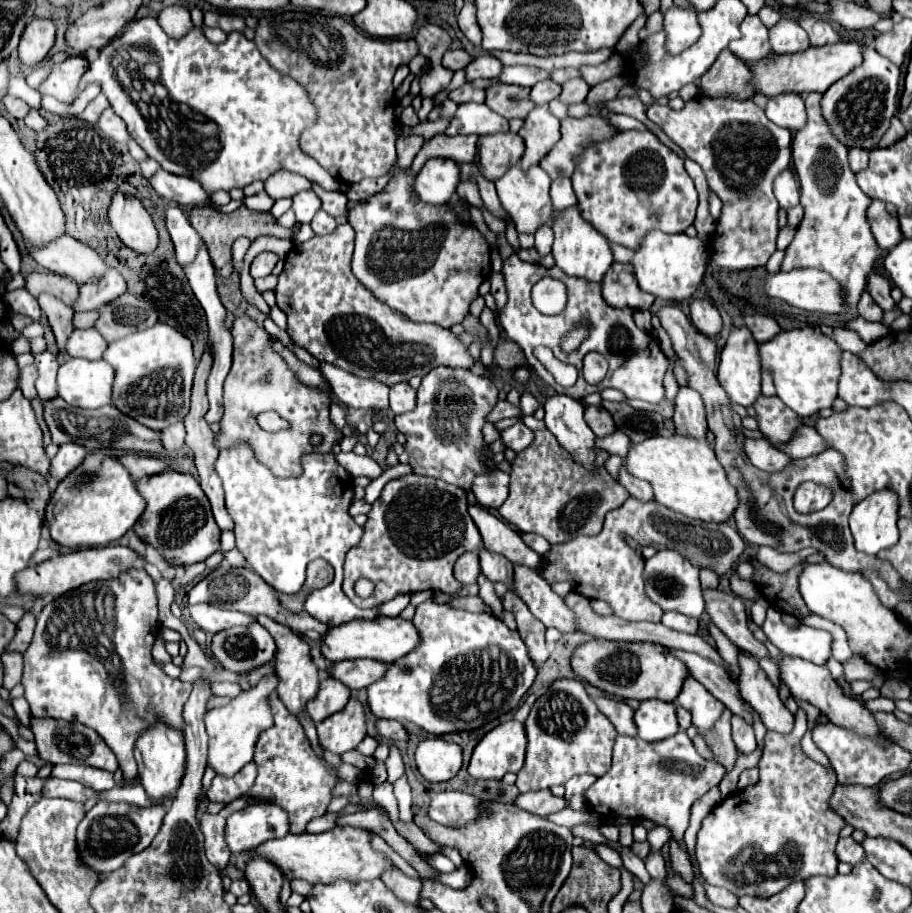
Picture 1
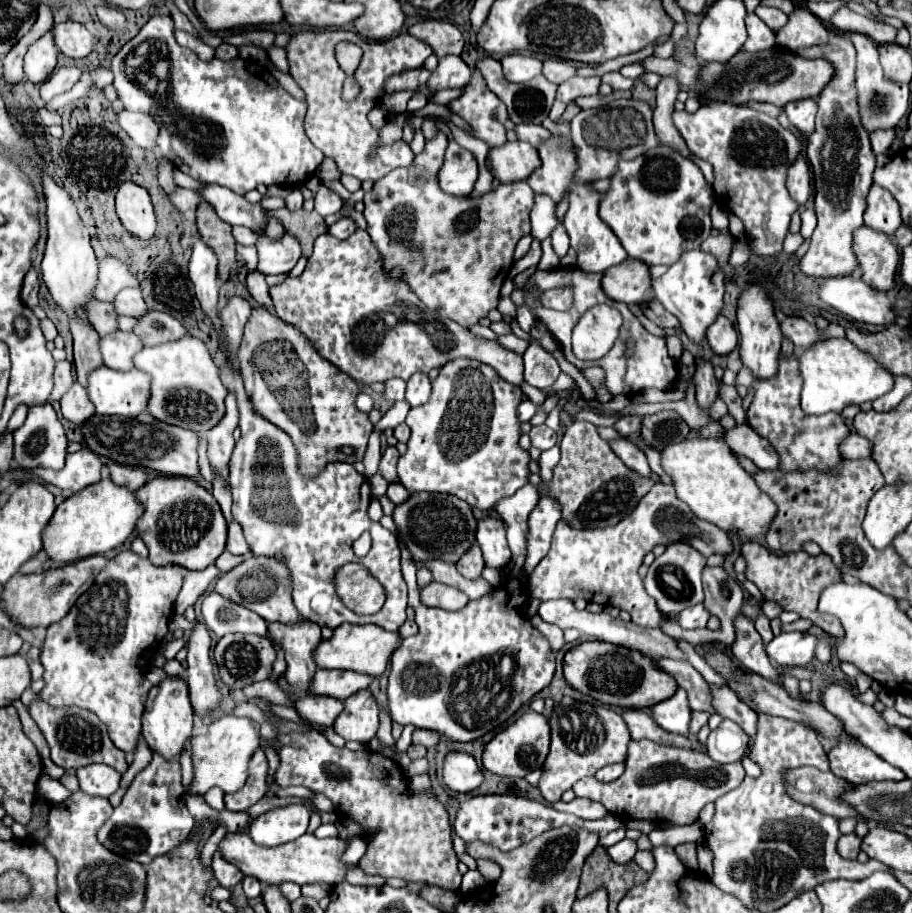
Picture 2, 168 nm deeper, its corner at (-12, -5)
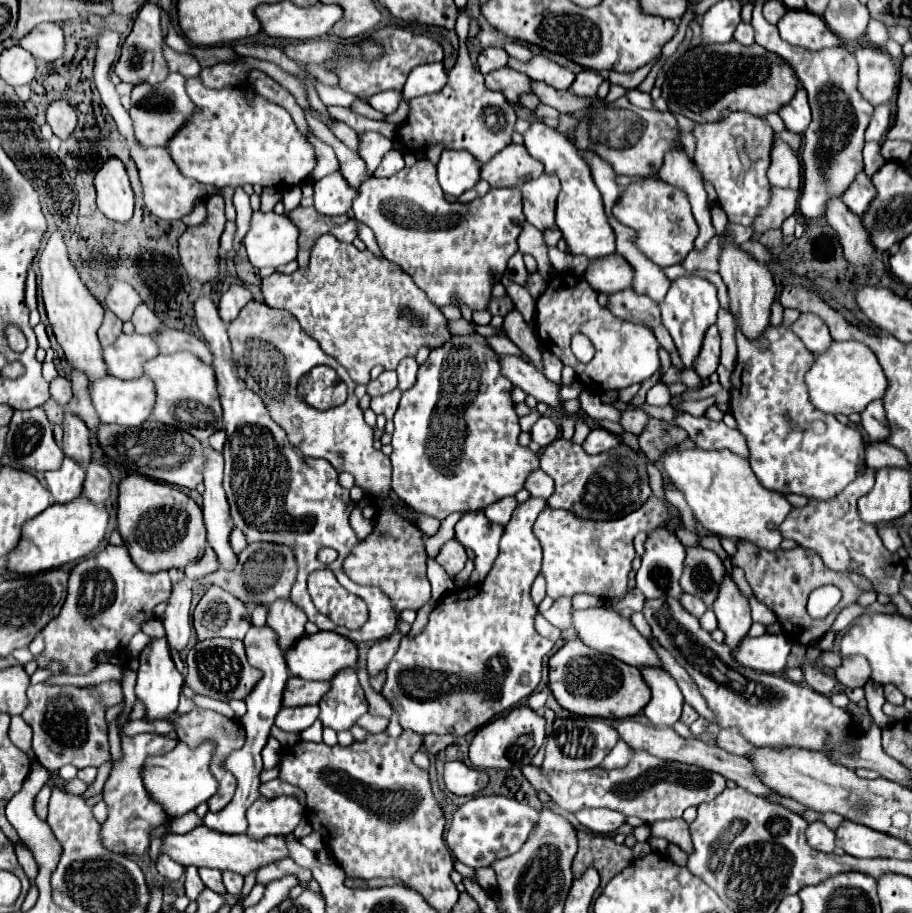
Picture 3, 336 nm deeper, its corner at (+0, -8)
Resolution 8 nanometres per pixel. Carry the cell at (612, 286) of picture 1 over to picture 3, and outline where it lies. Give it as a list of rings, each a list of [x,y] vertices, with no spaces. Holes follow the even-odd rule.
[[[614,253],[608,261],[596,261],[596,265],[588,265],[584,279],[594,291],[604,295],[614,295],[618,291],[630,289],[634,279],[634,269],[622,255]]]

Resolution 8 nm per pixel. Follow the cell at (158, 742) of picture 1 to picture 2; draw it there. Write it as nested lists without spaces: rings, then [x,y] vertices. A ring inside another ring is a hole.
[[[168,676],[160,684],[152,686],[144,706],[144,718],[142,718],[142,734],[152,752],[162,754],[164,758],[178,758],[182,748],[192,736],[192,722],[194,722],[194,712],[190,706],[188,684],[184,678]]]

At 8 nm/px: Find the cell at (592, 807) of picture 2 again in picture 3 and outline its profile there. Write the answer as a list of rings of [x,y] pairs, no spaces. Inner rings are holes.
[[[580,809],[574,815],[586,829],[600,835],[612,835],[626,821],[624,815],[608,809]]]

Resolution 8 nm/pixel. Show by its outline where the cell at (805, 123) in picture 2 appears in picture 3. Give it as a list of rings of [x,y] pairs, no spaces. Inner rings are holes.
[[[800,87],[796,91],[796,95],[792,97],[792,101],[788,105],[784,105],[778,115],[782,117],[784,125],[788,131],[802,135],[804,129],[808,129],[810,125],[810,107],[808,107],[808,99],[804,93],[804,87]]]

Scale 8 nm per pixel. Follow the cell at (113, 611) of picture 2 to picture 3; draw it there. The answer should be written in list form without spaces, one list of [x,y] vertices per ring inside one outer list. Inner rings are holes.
[[[106,545],[94,559],[78,563],[68,581],[68,597],[58,613],[44,629],[44,651],[34,657],[40,669],[52,663],[64,667],[64,673],[86,675],[98,665],[98,655],[116,655],[126,651],[130,639],[142,631],[142,625],[154,619],[154,607],[172,593],[168,571],[144,573],[132,559],[128,549]]]

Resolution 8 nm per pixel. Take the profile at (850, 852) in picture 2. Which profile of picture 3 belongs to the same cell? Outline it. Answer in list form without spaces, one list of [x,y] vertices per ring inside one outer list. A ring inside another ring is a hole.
[[[822,821],[810,823],[808,827],[808,843],[814,849],[820,849],[824,853],[832,853],[836,847],[836,833],[832,829],[828,829]]]

